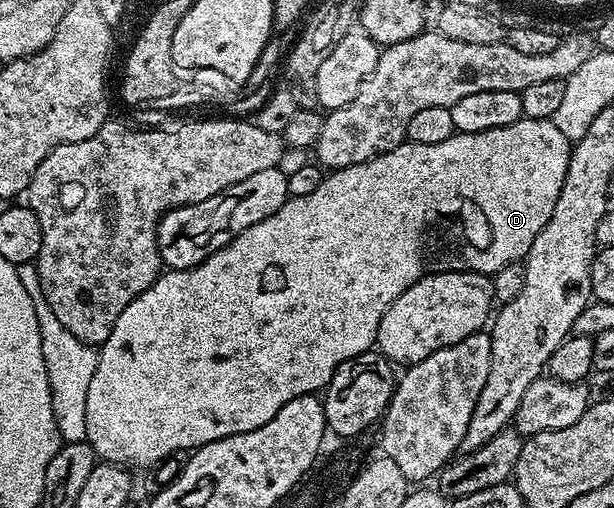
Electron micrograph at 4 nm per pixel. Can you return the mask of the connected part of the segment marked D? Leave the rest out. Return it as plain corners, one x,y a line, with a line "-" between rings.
523,118
514,121
514,125
502,125
502,129
486,129
482,133
457,133
446,137
446,141
441,141
439,145
418,145
405,141
399,143
394,149
390,149
385,155
379,155
370,161
362,161
358,165
337,167
331,173
325,174
322,185
318,185
318,189
314,189
314,193
306,193
306,197
290,197
282,205
282,209
278,209
278,213
266,217
266,221
258,221
258,225
250,225
250,229
242,229
242,233
238,233
238,237
234,237
234,241
230,241
222,249
218,249
210,257
206,257
206,261
202,261
197,267
182,269
181,271
165,270
142,294
134,297
134,301
130,301
130,305
126,305
126,309
122,309
122,317
118,317
118,321
114,321
114,329
110,333
110,337
105,343
99,344
98,369
94,369
94,377
90,381
90,393
86,397
86,441
92,446
92,452
96,454
97,460
115,463
117,467
125,469
152,467
155,463
162,462
167,455
174,454
175,451
188,453
195,448
205,447
207,443
213,443
231,435
250,433
254,429
266,425
266,421
270,421
270,417
274,417
278,413
278,409
282,409
282,405
294,401
294,397
323,392
342,361
358,357
363,351
373,350
378,325
382,325
382,317
386,313
386,309
390,309
394,300
402,293
406,293
406,289
410,289
410,285
414,285
414,281
443,271
473,271
479,275
491,277
496,274
498,269
502,269
502,265
521,262
527,256
530,245
534,245
534,237
538,237
538,233
542,233
542,225
546,225
546,221
550,221
550,213
554,213
554,204
558,201
558,193
562,193
562,181
566,181
566,169
570,165
572,148
573,144
566,137
566,133
560,132
558,125
554,125
551,119

